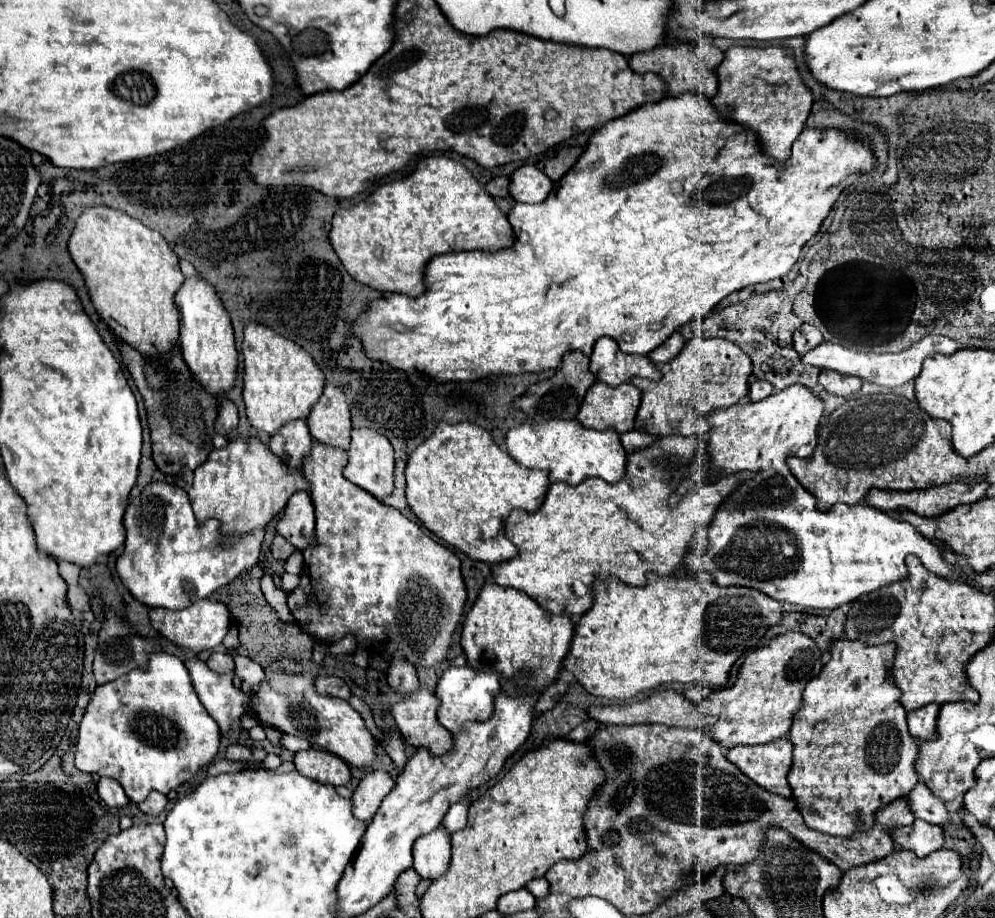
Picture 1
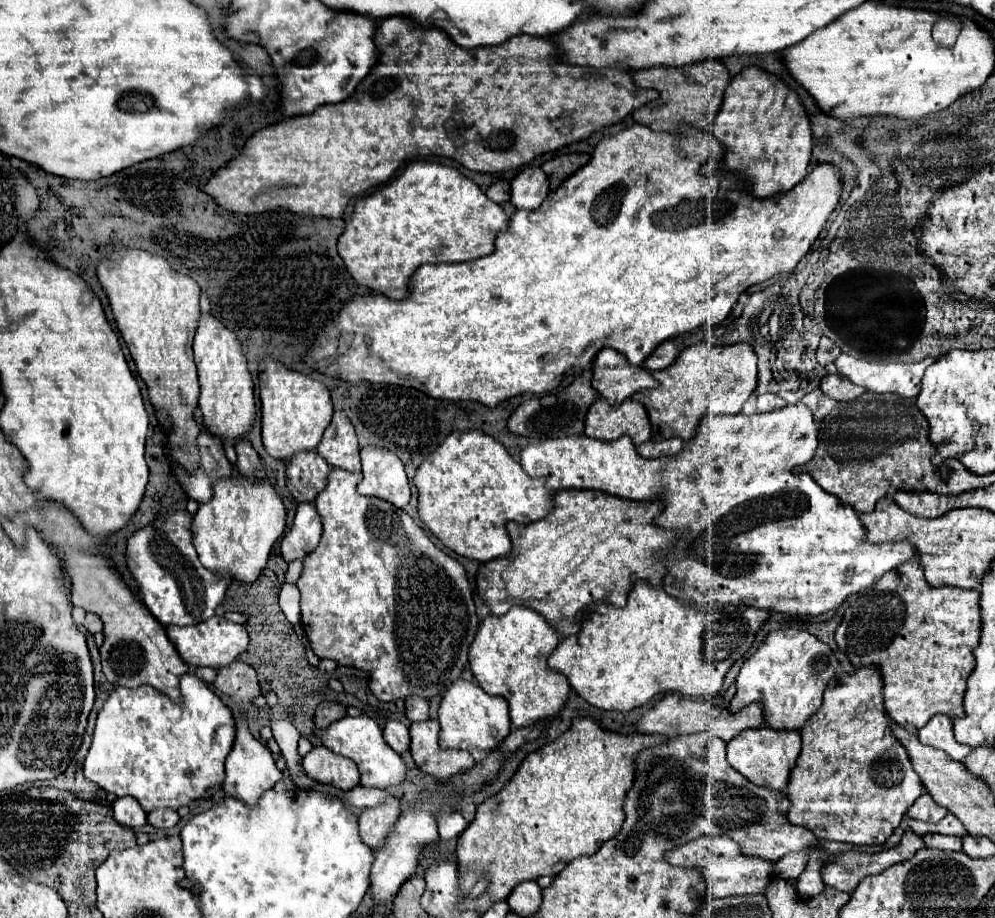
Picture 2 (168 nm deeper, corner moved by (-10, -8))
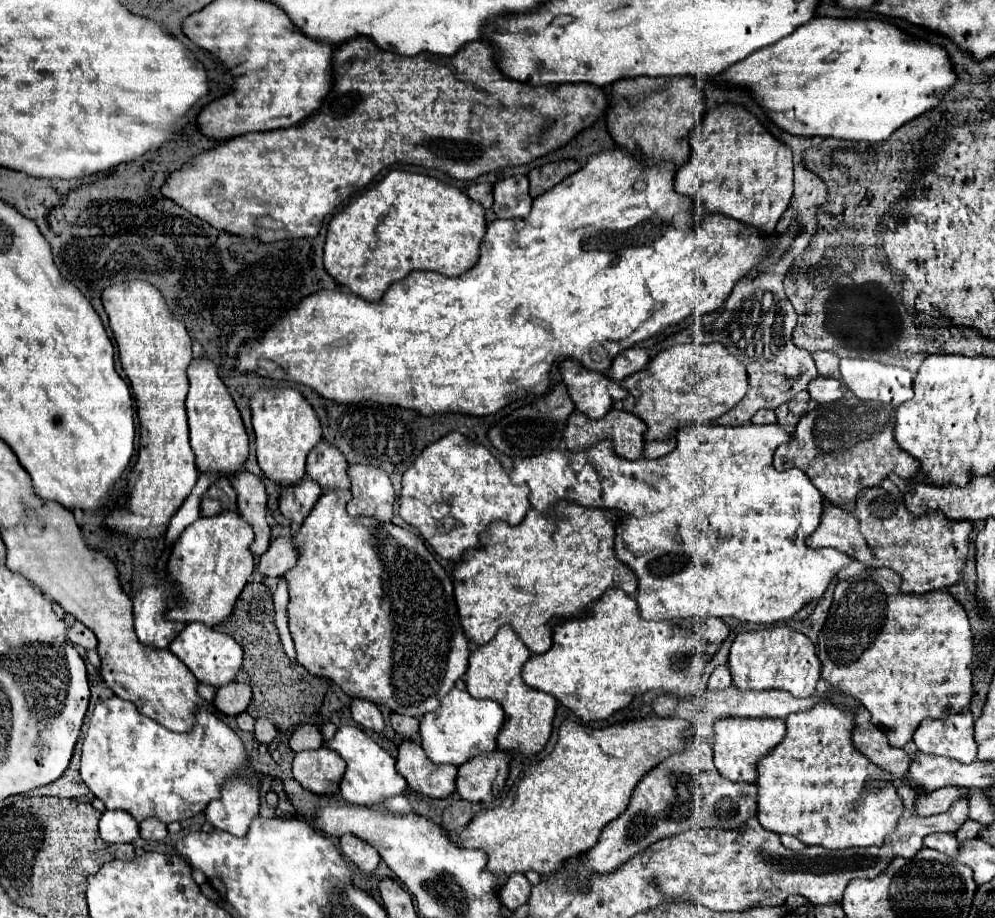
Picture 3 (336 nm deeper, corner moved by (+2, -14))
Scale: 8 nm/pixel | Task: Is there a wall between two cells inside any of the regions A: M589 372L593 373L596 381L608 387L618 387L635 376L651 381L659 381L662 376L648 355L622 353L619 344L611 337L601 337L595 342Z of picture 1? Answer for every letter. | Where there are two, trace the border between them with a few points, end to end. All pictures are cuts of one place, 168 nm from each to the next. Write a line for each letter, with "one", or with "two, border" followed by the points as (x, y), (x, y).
A: one

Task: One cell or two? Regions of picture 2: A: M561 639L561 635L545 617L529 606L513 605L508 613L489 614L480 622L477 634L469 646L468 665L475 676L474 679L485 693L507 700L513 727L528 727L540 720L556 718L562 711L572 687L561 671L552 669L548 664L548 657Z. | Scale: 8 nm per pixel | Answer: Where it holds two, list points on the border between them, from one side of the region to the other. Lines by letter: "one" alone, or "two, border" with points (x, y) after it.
A: one

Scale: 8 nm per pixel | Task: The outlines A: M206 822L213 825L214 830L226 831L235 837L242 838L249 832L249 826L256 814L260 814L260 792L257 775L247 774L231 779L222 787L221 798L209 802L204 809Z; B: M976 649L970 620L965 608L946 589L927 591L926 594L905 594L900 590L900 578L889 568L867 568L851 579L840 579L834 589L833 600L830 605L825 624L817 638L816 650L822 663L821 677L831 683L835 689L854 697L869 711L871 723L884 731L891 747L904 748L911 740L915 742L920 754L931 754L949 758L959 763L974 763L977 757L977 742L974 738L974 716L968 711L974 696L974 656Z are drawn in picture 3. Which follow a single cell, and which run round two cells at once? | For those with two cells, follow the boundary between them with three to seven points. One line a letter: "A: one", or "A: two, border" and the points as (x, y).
A: one
B: two, border (967, 711), (953, 713), (945, 718), (926, 718), (915, 729), (911, 736), (912, 739)

